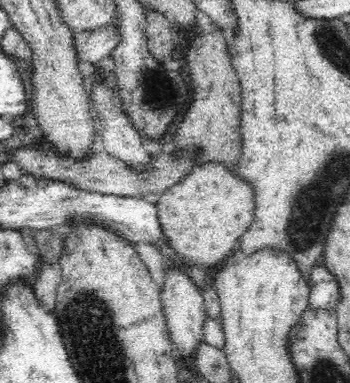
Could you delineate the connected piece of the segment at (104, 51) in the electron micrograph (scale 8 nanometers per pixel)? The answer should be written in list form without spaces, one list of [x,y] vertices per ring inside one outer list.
[[[119,21],[100,26],[95,30],[75,31],[75,43],[79,49],[79,62],[99,60],[111,55],[123,40],[123,25]]]

